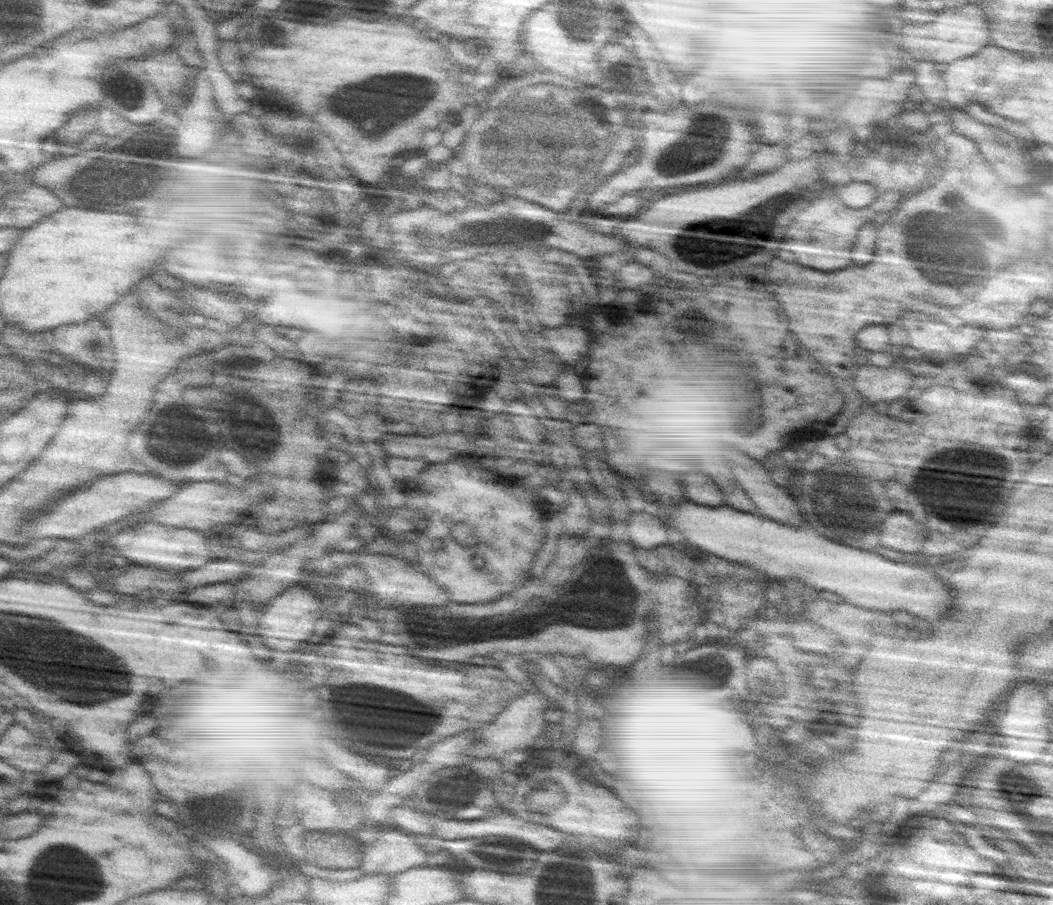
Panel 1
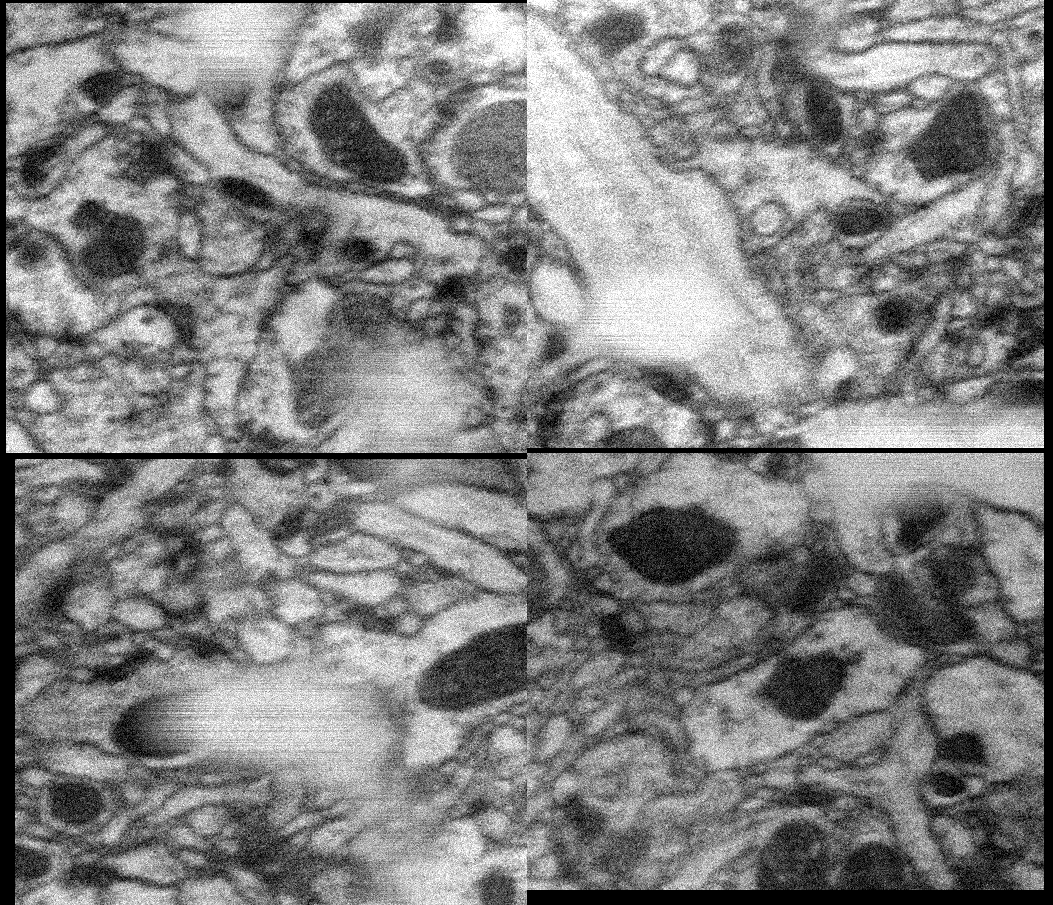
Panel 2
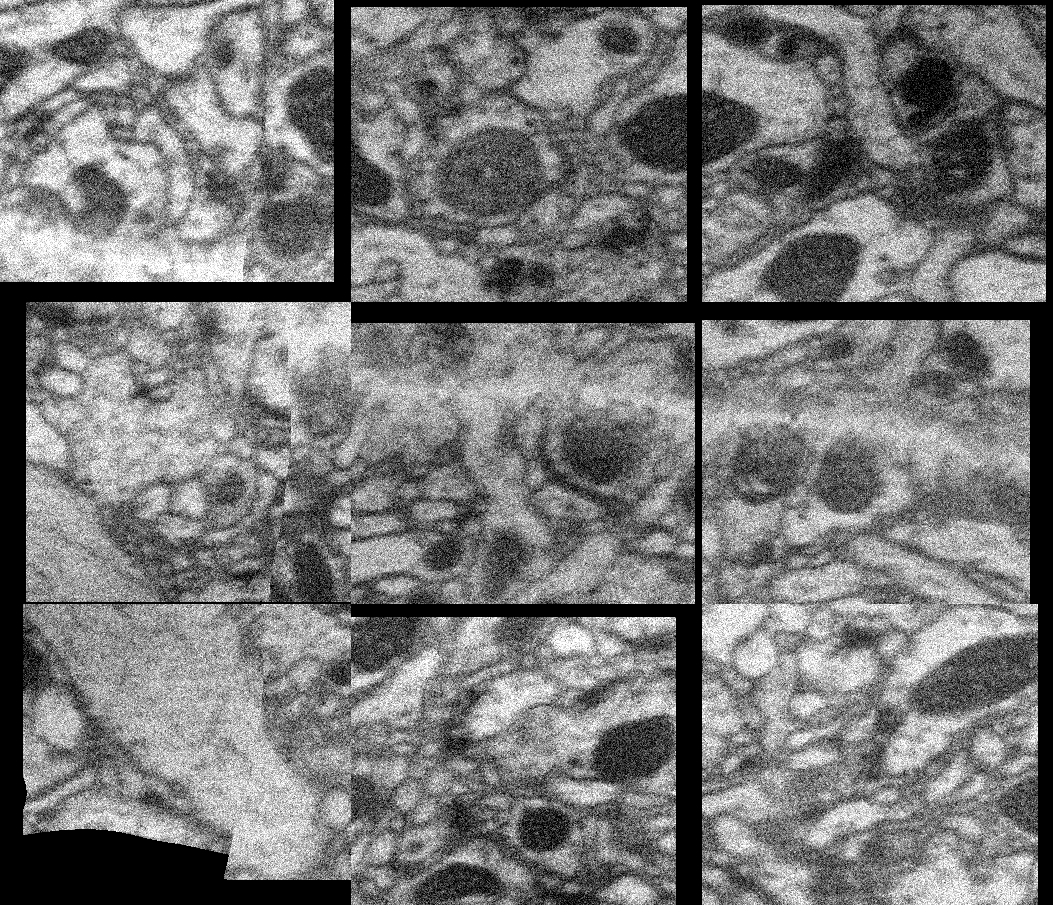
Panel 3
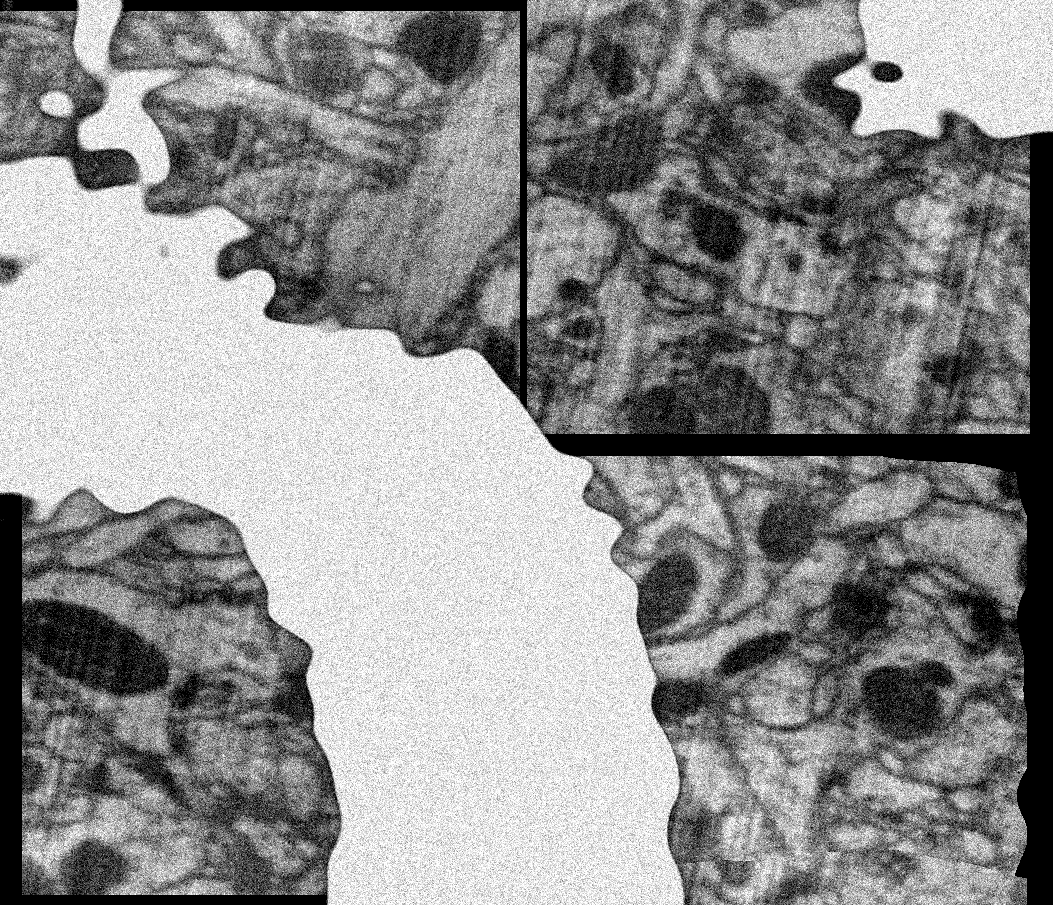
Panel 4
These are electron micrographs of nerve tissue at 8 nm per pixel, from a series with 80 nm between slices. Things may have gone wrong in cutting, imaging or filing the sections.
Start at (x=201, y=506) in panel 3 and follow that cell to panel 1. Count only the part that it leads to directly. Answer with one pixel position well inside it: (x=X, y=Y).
(x=902, y=533)

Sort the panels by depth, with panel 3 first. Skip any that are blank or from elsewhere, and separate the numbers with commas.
3, 2, 4, 1

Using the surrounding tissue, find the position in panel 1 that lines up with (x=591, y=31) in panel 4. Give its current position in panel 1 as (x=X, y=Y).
(x=104, y=49)

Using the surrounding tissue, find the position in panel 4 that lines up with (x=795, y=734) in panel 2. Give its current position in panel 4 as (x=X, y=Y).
(x=735, y=279)

